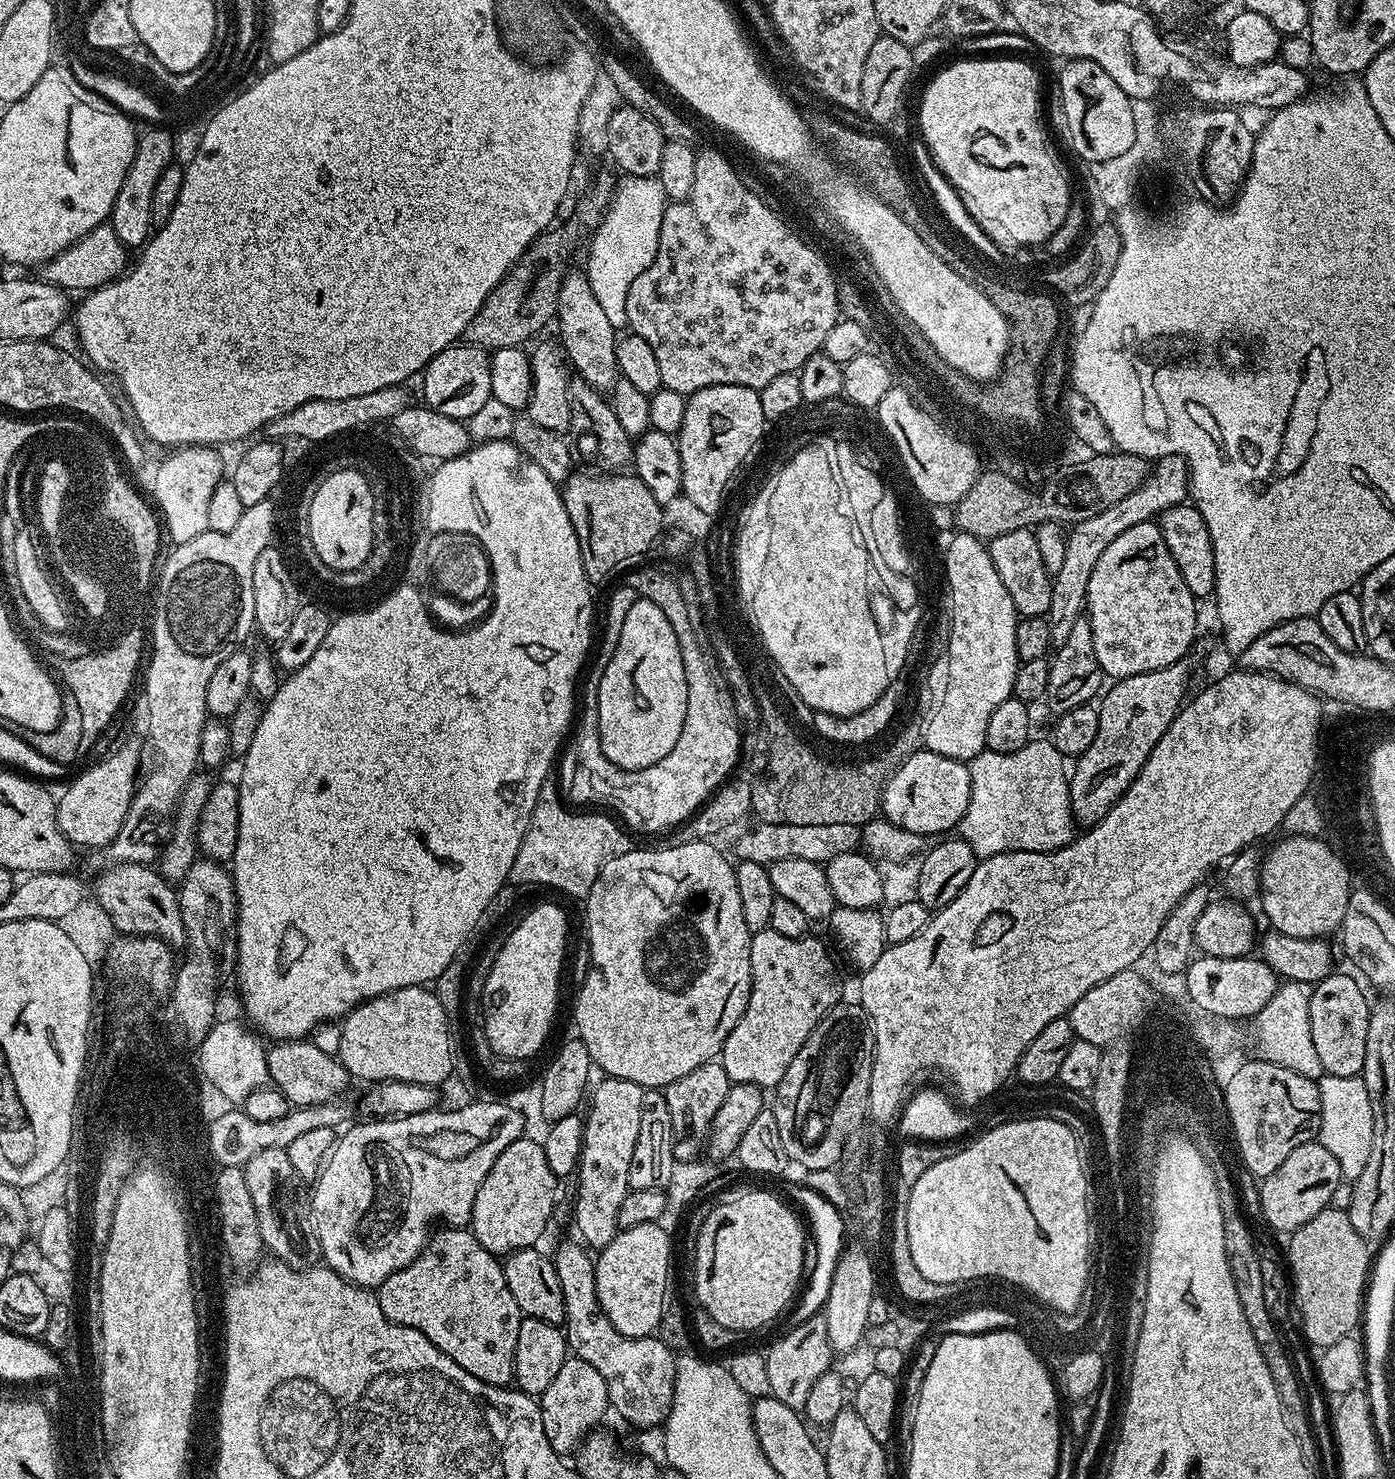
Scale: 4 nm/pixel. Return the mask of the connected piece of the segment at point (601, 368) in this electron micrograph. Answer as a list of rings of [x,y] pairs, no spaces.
[[[565,271],[564,280],[558,290],[554,324],[555,327],[560,327],[558,343],[564,349],[567,363],[575,370],[579,379],[585,380],[590,387],[598,389],[601,394],[615,389],[618,379],[615,360],[618,330],[610,326],[606,313],[598,303],[594,290],[590,290],[590,282],[583,271]]]

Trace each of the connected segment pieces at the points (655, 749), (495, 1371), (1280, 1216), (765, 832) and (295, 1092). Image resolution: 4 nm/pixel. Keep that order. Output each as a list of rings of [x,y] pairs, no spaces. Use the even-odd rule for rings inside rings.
[[[639,598],[630,606],[618,637],[617,649],[606,666],[597,694],[602,754],[606,754],[616,768],[642,770],[646,766],[654,766],[654,762],[662,762],[662,758],[674,750],[674,742],[678,742],[678,734],[682,734],[682,722],[686,722],[688,673],[674,629],[662,614],[661,607],[654,602]]]
[[[444,1226],[439,1230],[431,1233],[424,1250],[418,1254],[418,1258],[414,1258],[414,1262],[410,1262],[410,1266],[390,1274],[390,1278],[380,1284],[378,1295],[382,1314],[386,1314],[391,1324],[410,1326],[426,1334],[426,1338],[430,1338],[430,1342],[434,1342],[442,1354],[458,1362],[466,1374],[493,1384],[495,1388],[511,1385],[522,1313],[518,1302],[514,1302],[514,1294],[510,1294],[510,1286],[506,1286],[503,1263],[493,1252],[486,1250],[486,1246],[482,1246],[482,1242],[478,1242],[467,1227]]]
[[[1318,1142],[1303,1144],[1294,1150],[1294,1154],[1290,1154],[1290,1158],[1286,1158],[1286,1162],[1282,1162],[1282,1166],[1278,1166],[1278,1170],[1274,1170],[1274,1174],[1263,1177],[1258,1188],[1259,1211],[1264,1212],[1270,1227],[1277,1228],[1283,1234],[1291,1234],[1310,1222],[1314,1214],[1329,1207],[1330,1194],[1341,1180],[1338,1162],[1334,1159],[1334,1154],[1326,1150],[1326,1146]]]
[[[761,824],[744,832],[736,840],[737,861],[753,860],[765,866],[786,858],[806,858],[806,862],[827,862],[839,852],[853,851],[860,844],[860,828],[855,824],[834,826],[786,826]]]
[[[311,1039],[276,1042],[271,1047],[267,1049],[271,1083],[280,1089],[289,1105],[301,1108],[307,1104],[327,1104],[347,1090],[350,1077],[339,1059],[320,1050]]]

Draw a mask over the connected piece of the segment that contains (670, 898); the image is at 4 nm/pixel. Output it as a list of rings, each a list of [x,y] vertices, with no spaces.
[[[705,839],[686,842],[685,845],[673,848],[633,847],[632,851],[606,861],[594,886],[588,891],[588,952],[592,955],[592,969],[576,996],[575,1035],[586,1046],[593,1065],[597,1069],[601,1068],[605,1077],[626,1078],[626,1082],[634,1082],[645,1090],[663,1090],[669,1084],[678,1082],[678,1078],[690,1074],[690,1070],[698,1070],[698,1066],[713,1063],[723,1050],[730,1030],[738,1026],[738,1018],[742,1018],[746,1010],[746,1002],[752,989],[752,933],[746,928],[746,918],[742,918],[742,902],[738,898],[738,882],[733,861],[728,861],[714,844]]]

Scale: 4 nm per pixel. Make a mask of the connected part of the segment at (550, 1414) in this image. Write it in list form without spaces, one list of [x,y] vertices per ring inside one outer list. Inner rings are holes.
[[[569,1358],[564,1361],[562,1370],[554,1377],[554,1382],[538,1398],[542,1410],[542,1426],[550,1446],[561,1454],[575,1453],[580,1442],[597,1427],[596,1424],[609,1411],[606,1378],[590,1366],[590,1362]]]

